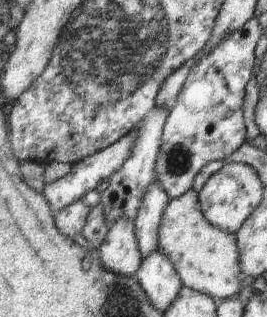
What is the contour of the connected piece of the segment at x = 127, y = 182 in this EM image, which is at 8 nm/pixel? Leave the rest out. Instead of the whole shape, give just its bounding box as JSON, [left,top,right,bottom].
[100,107,168,227]

